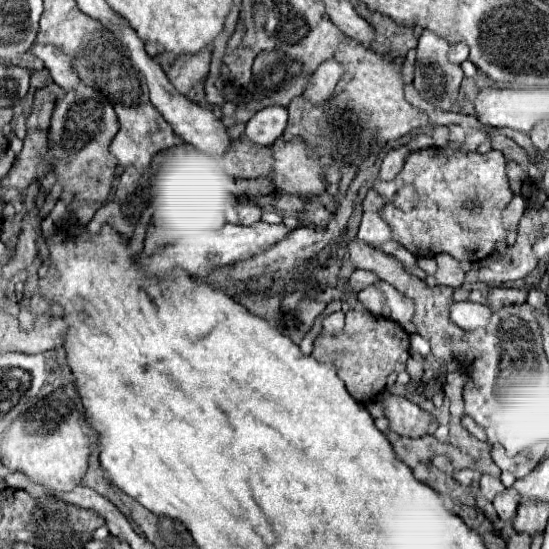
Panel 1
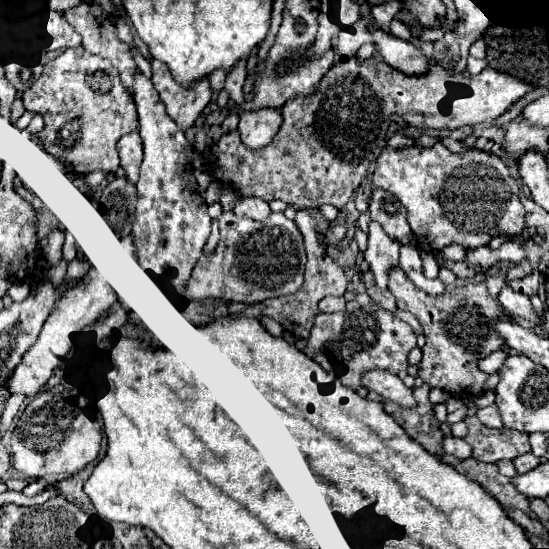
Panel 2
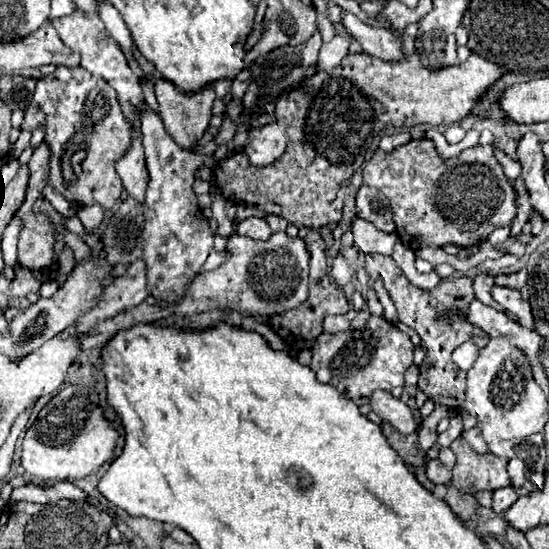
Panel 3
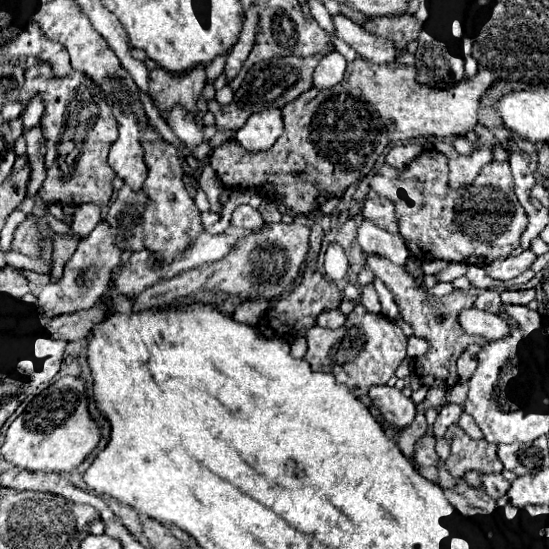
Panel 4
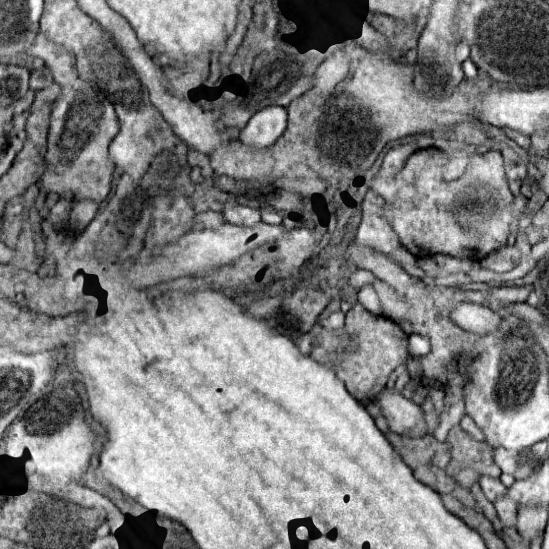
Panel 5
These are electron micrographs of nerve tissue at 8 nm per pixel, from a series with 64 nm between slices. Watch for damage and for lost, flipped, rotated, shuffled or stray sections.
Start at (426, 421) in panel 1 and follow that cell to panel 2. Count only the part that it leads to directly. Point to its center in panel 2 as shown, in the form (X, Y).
(386, 384)

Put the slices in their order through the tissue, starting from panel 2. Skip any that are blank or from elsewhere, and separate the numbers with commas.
2, 3, 4, 5, 1

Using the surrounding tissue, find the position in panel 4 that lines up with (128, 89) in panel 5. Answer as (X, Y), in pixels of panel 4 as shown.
(123, 90)

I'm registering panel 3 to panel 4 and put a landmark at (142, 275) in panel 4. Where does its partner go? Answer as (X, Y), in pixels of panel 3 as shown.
(149, 283)

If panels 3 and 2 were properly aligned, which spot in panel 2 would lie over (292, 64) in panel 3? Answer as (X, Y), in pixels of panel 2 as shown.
(301, 59)

